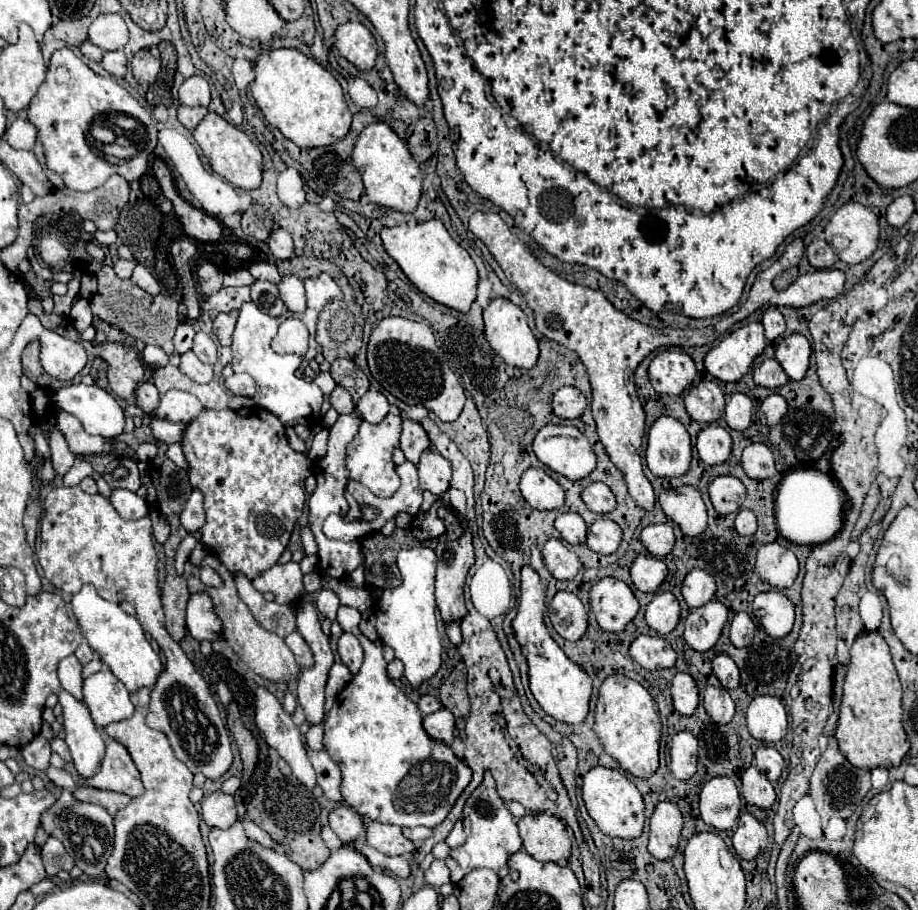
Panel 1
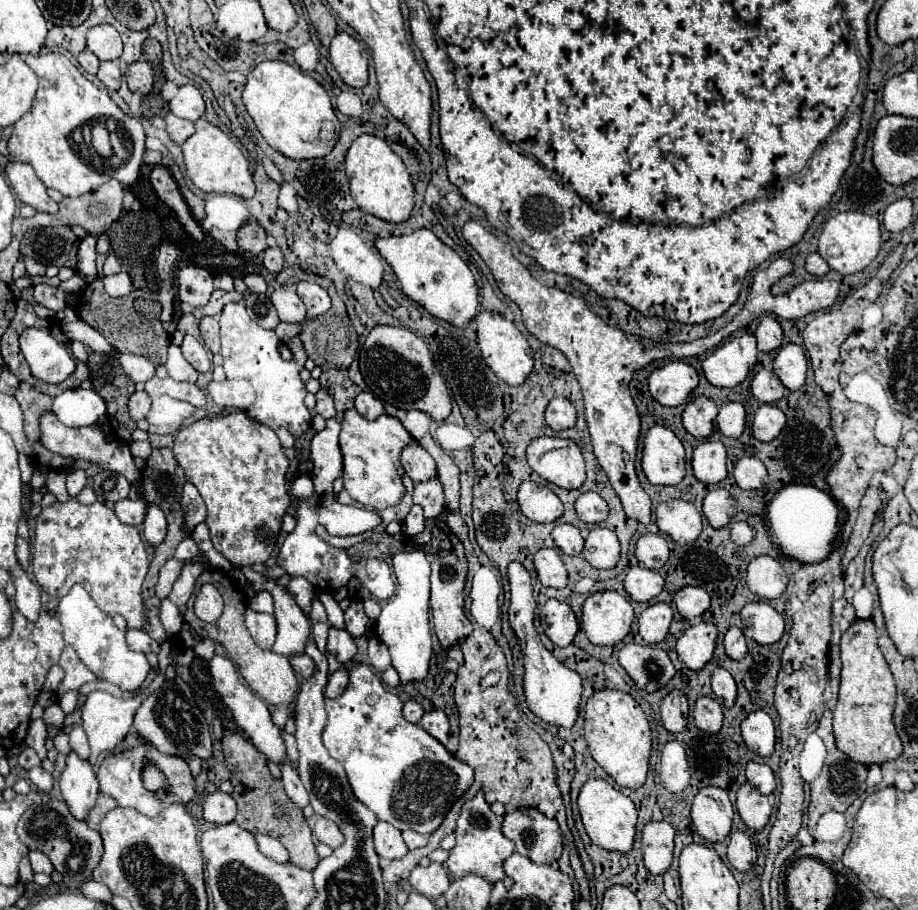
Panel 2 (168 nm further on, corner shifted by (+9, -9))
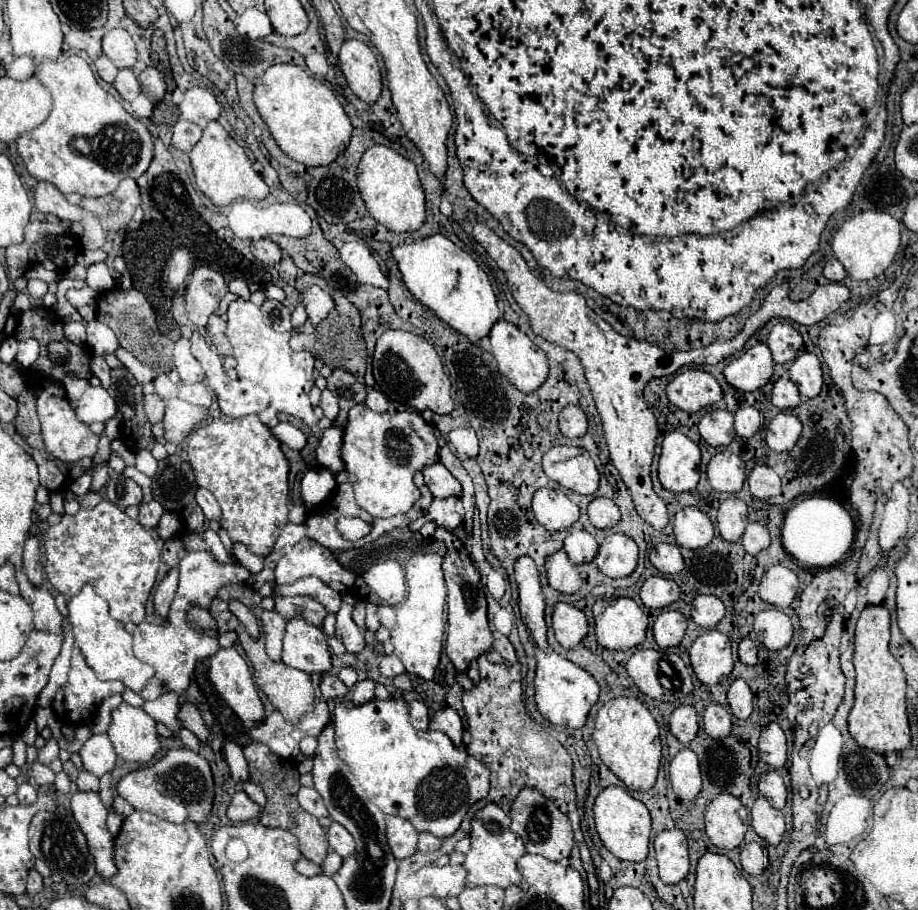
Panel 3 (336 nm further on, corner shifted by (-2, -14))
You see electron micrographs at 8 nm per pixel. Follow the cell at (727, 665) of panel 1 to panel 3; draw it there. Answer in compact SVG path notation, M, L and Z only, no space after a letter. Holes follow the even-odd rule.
M735 679L727 691L731 711L737 719L747 719L753 709L753 693L743 679Z

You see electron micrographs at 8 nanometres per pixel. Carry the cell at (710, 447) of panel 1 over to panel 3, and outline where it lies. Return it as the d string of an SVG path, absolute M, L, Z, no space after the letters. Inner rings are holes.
M721 451L709 461L707 479L715 491L737 493L745 483L745 463L735 453Z

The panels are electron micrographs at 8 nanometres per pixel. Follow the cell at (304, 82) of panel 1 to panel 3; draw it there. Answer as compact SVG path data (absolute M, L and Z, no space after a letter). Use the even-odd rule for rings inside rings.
M271 65L265 75L259 79L259 83L255 85L255 107L259 111L259 115L263 117L265 125L269 127L273 139L277 141L277 145L293 159L311 167L319 167L319 165L329 165L333 163L349 145L351 139L351 131L353 125L345 113L345 109L341 107L339 99L333 95L333 91L329 87L325 87L323 83L315 81L311 75L307 75L299 65Z

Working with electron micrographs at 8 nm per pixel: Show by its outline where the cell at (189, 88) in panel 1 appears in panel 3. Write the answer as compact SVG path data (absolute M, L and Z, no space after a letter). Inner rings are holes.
M193 87L185 93L185 99L181 101L179 111L181 111L183 119L187 119L187 121L191 121L203 129L209 121L219 117L221 105L217 103L215 95L209 93L207 89Z

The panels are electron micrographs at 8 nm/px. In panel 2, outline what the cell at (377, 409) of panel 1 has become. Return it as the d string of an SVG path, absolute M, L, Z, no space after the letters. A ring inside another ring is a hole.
M360 392L360 394L356 396L354 408L356 408L356 410L358 410L366 420L376 420L378 416L384 414L382 402L376 400L372 394L366 394L366 392Z

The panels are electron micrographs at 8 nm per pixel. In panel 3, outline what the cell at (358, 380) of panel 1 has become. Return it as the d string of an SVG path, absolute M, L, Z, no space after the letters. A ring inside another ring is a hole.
M333 369L331 377L327 379L327 389L339 399L339 415L335 417L335 427L347 425L347 413L353 405L365 401L365 383L361 383L355 375L343 369Z

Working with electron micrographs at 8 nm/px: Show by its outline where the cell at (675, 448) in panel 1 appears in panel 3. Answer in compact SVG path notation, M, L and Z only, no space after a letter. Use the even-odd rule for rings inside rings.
M671 431L663 439L663 451L659 457L659 481L667 491L695 491L699 483L699 447L683 433Z

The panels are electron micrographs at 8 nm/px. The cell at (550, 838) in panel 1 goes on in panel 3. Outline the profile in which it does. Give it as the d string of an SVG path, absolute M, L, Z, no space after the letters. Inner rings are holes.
M533 787L521 789L511 805L509 817L511 817L511 831L523 839L525 849L529 853L543 855L551 861L561 861L561 859L569 857L571 847L575 843L569 817L565 813L561 813L559 807L551 799L543 797L537 789L533 789Z

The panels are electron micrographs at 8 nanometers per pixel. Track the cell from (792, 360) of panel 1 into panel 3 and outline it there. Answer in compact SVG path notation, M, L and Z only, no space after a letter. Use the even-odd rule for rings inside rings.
M803 353L799 355L789 369L789 379L797 385L799 393L813 399L821 393L823 387L823 375L821 375L821 363L817 355Z

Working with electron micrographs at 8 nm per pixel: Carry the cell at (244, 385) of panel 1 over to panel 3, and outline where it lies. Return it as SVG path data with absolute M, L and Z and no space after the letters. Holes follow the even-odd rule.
M195 331L195 335L191 337L191 347L193 347L193 355L199 359L199 363L207 373L207 381L215 391L219 409L223 413L231 417L241 417L241 415L245 417L249 413L261 413L269 405L267 393L255 391L253 387L255 383L251 383L249 379L227 377L225 369L221 369L221 355L211 351L211 347L205 343L199 331ZM249 385L253 387L253 397Z

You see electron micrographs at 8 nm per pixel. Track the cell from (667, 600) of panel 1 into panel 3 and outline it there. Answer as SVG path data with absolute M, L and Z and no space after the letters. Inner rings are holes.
M661 611L661 615L655 619L653 623L653 633L655 633L655 641L661 649L669 649L669 647L677 647L685 635L687 629L687 619L681 611Z

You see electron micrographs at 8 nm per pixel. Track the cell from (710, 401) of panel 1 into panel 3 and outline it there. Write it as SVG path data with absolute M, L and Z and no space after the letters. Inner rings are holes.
M725 409L709 411L699 421L699 433L705 439L705 443L709 443L713 447L729 445L735 439L733 415L729 411L725 411Z

